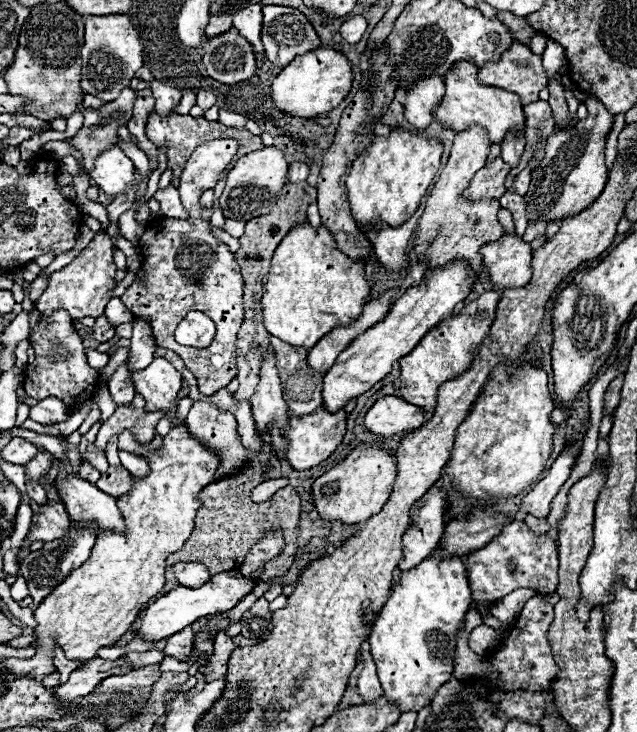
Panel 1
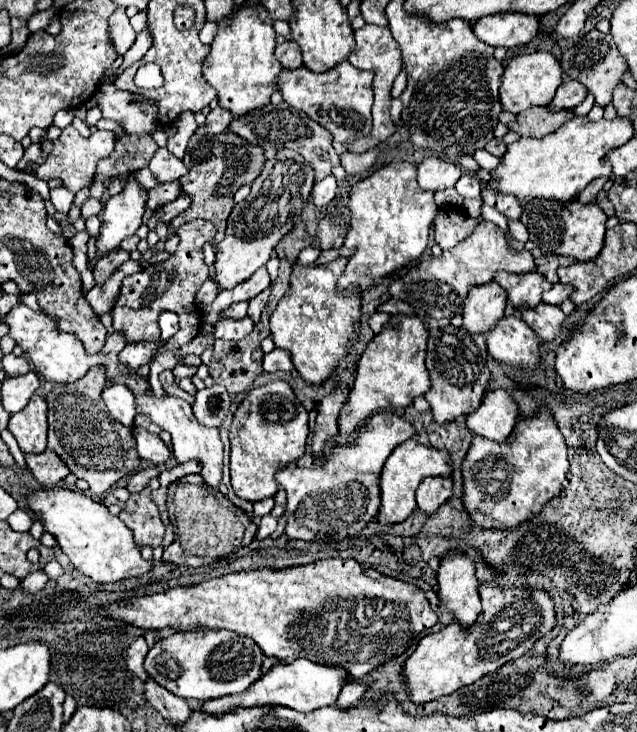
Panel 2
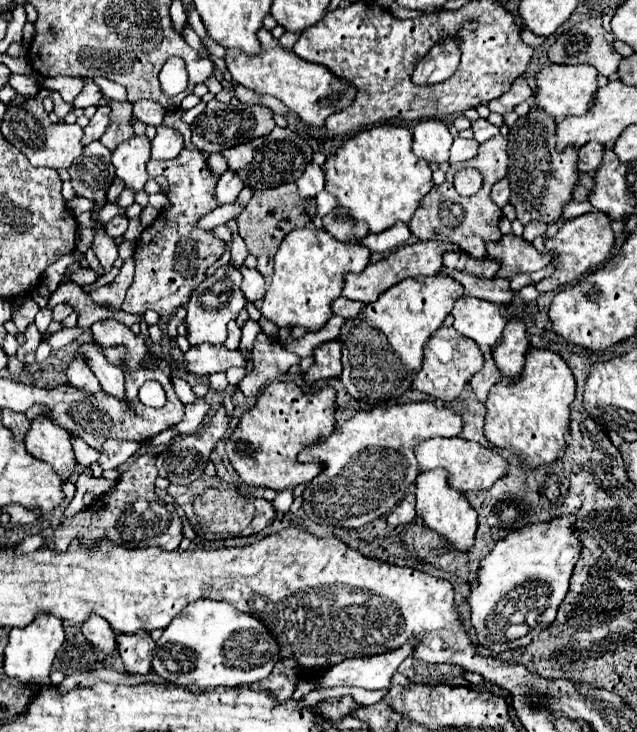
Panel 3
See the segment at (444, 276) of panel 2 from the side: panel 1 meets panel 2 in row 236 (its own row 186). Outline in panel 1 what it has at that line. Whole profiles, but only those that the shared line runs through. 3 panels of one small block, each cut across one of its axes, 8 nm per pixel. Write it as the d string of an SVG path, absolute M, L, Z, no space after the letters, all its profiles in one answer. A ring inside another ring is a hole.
M494 158L492 162L488 162L480 172L476 172L476 176L472 178L472 182L468 184L468 188L464 190L464 198L466 200L500 200L500 196L504 194L504 178L510 174L510 166L506 162L502 162L502 158Z

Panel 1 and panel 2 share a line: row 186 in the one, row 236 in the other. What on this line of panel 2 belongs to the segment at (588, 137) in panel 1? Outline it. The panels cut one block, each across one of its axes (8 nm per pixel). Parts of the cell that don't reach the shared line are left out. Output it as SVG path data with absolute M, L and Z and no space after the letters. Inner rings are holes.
M532 200L532 204L524 204L520 222L528 228L530 242L534 242L544 254L592 260L604 246L606 214L596 202L580 204L578 200L572 200L572 204L556 204L554 200Z

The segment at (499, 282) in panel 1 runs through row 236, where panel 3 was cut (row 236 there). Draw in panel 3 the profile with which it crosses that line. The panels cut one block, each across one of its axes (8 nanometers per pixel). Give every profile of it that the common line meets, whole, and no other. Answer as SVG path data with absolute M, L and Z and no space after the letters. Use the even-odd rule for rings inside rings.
M504 234L499 242L488 243L486 252L488 257L493 257L493 252L500 252L495 253L495 256L500 261L498 274L502 278L510 278L514 274L530 274L534 270L548 266L552 260L550 254L540 254L530 242L516 234Z

